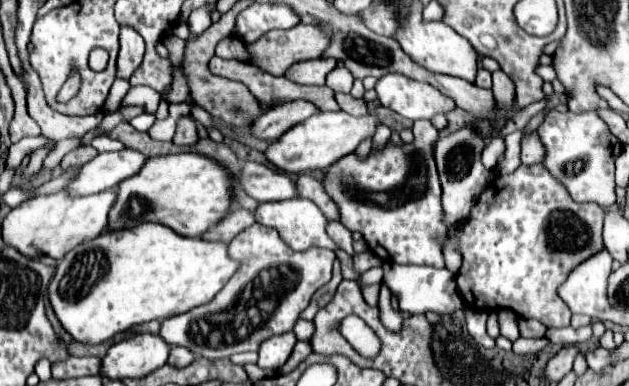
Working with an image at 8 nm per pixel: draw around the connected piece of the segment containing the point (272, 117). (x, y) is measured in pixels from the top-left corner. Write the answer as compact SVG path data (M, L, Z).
M291 101L279 107L269 109L261 119L257 119L251 127L251 135L261 141L271 141L289 131L293 125L309 119L311 115L319 113L315 105L309 101Z

